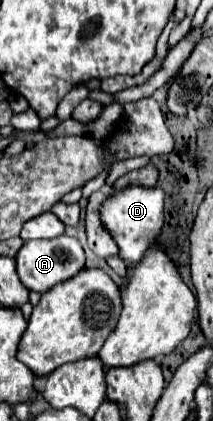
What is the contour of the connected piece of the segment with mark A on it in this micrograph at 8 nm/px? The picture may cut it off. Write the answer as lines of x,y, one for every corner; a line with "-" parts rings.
59,235
55,239
35,239
35,241
25,241
23,247
19,249
17,257
17,275
21,279
21,283
29,289
29,291
37,291
37,293
45,293
49,291
53,285
71,279
73,275
77,275
83,267
85,267
85,253
81,249
81,243
75,237
69,235

